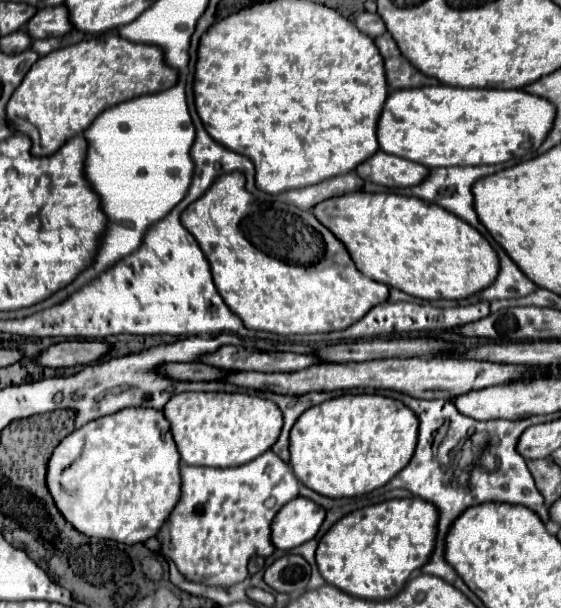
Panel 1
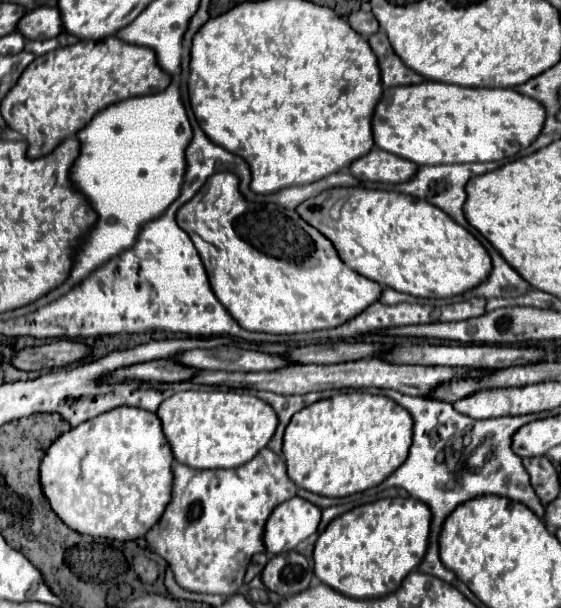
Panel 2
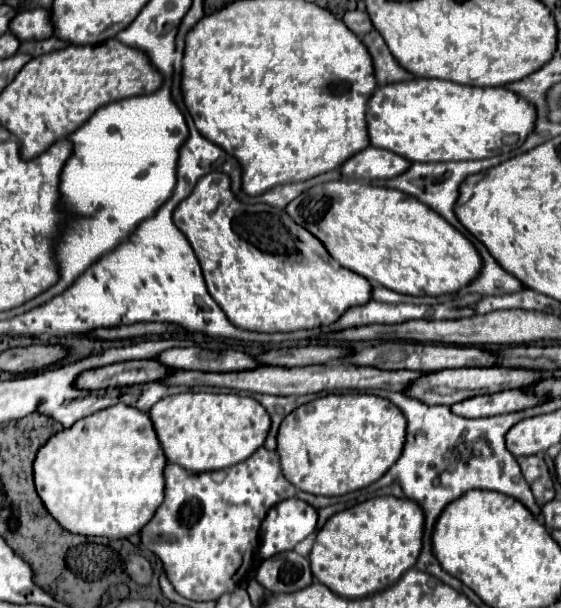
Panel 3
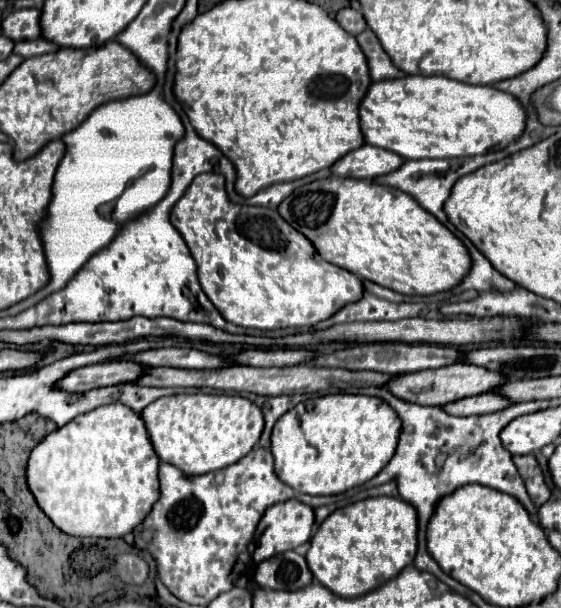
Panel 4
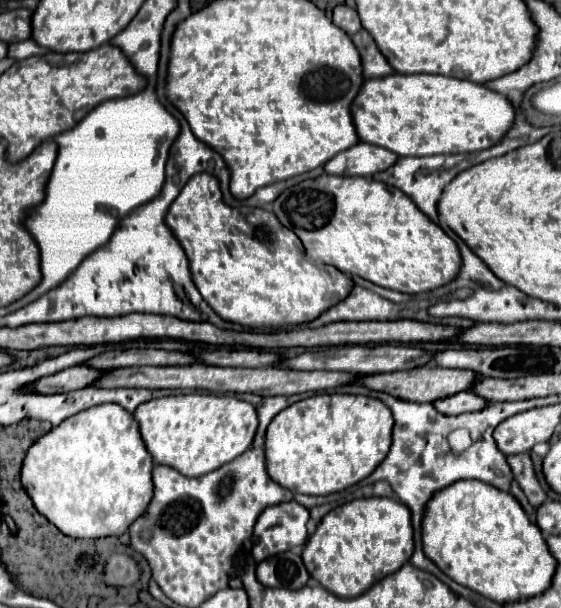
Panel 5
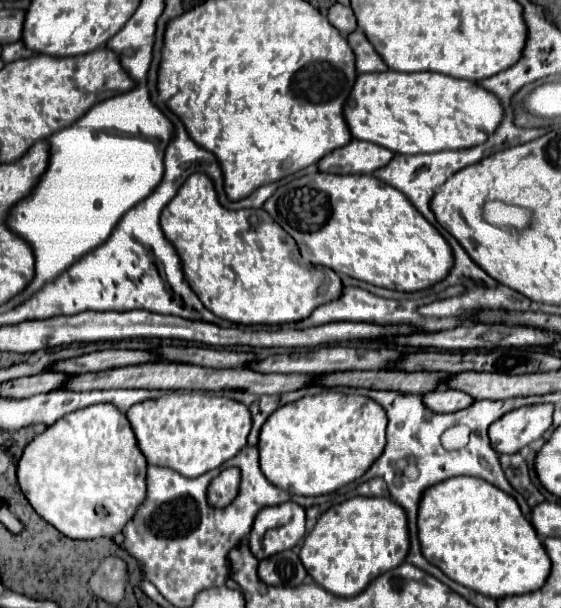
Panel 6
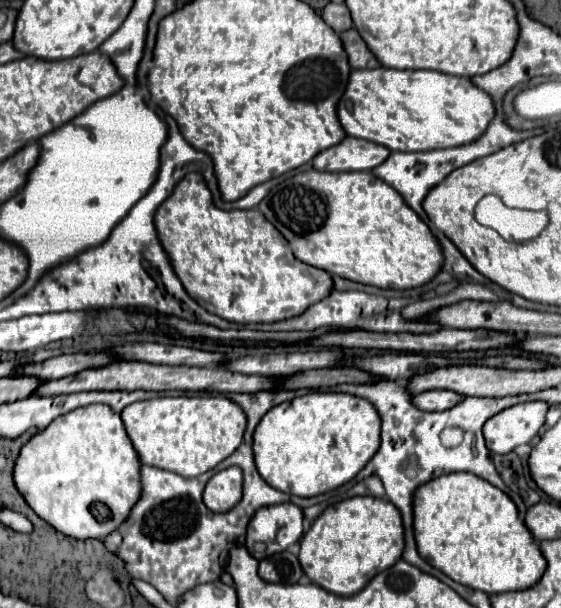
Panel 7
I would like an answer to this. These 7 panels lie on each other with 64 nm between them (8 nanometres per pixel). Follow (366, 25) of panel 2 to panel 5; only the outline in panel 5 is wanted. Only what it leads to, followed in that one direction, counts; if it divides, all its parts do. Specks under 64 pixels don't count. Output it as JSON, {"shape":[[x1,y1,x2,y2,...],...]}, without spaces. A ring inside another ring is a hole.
{"shape":[[336,6,334,12,332,12,332,22,334,22,338,28,342,28,348,36,354,36,354,34,362,28,356,10,352,10,352,8,348,8,348,6]]}

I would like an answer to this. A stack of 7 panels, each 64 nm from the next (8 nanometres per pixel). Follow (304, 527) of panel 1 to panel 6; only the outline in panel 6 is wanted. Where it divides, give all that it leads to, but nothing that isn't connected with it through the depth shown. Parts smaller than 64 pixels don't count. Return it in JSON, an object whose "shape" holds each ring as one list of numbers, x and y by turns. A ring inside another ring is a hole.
{"shape":[[296,502,262,508,250,532,250,550,258,560,298,544,306,534,306,514]]}

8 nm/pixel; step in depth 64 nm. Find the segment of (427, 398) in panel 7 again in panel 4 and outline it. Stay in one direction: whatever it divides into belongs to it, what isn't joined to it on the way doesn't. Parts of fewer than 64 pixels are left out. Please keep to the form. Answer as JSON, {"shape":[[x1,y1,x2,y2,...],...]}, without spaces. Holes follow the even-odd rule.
{"shape":[[490,392,486,394,476,394,476,396,466,396,454,402,448,402,442,406,444,412,452,414,452,416,472,416,472,414,488,414,492,410,500,410,506,408,508,400,504,400,502,396,492,396]]}

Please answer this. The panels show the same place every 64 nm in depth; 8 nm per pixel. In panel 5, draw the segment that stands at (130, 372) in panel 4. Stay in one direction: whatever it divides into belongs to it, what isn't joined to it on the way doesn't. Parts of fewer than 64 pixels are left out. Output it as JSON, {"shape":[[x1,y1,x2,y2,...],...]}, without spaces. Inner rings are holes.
{"shape":[[72,366,72,368,60,370,50,376,42,376,38,380,34,380,28,388,30,388,30,392,38,392,38,394,70,392,70,390,90,386,92,380,96,380,98,376,102,376,102,372,96,372,92,368,84,368,84,366]]}

